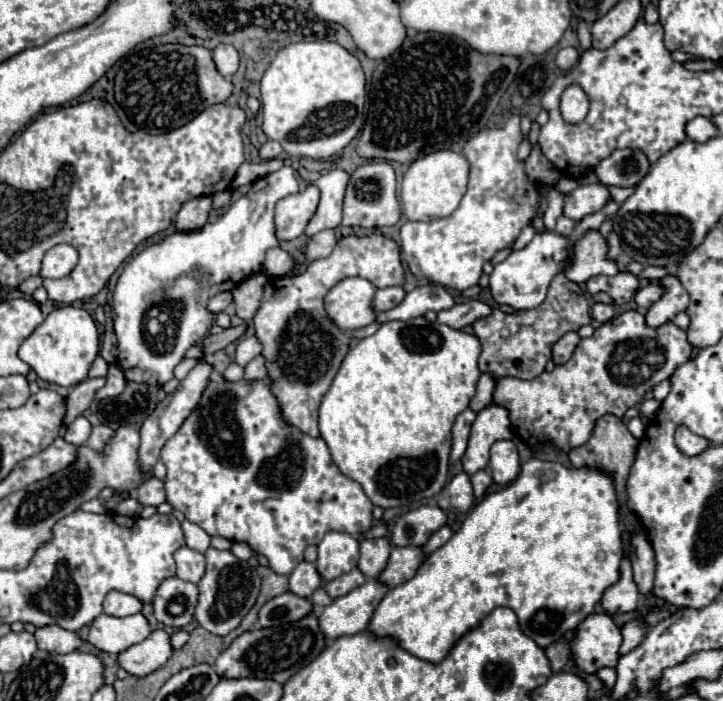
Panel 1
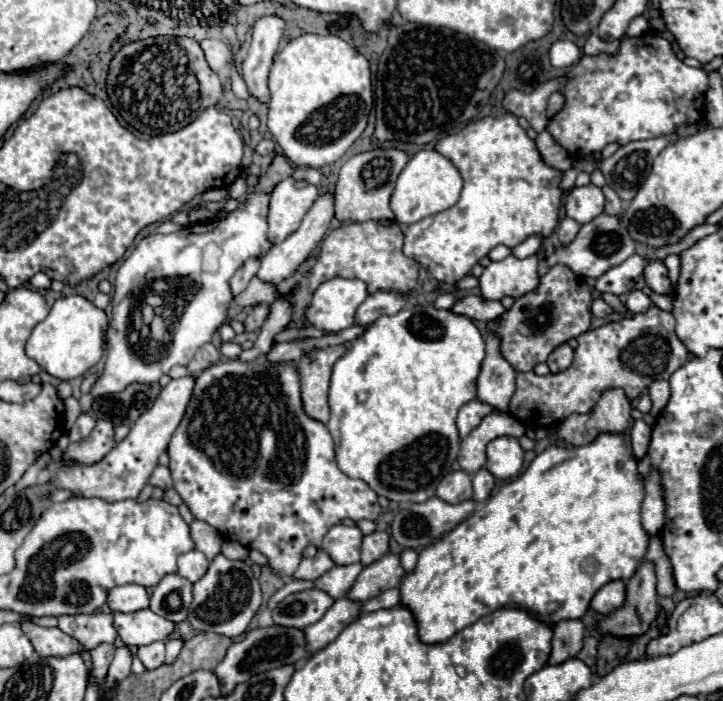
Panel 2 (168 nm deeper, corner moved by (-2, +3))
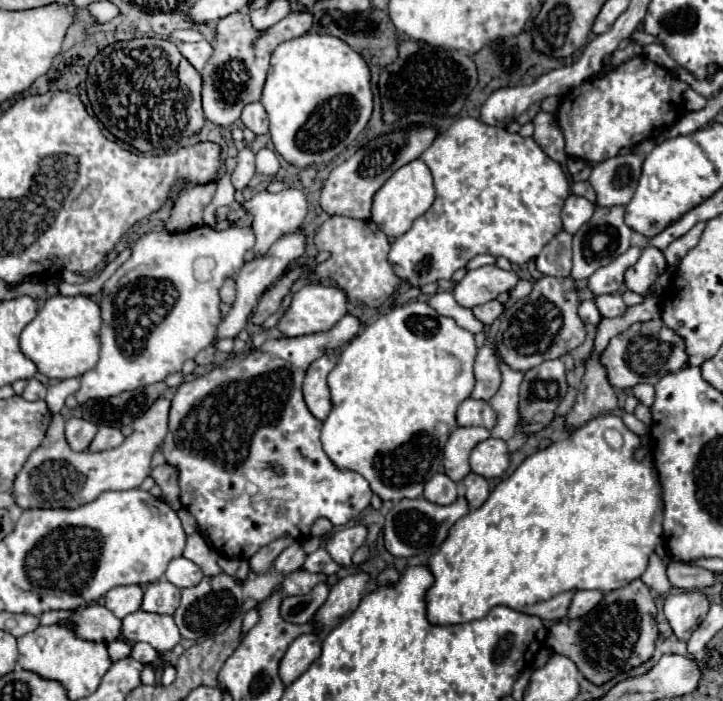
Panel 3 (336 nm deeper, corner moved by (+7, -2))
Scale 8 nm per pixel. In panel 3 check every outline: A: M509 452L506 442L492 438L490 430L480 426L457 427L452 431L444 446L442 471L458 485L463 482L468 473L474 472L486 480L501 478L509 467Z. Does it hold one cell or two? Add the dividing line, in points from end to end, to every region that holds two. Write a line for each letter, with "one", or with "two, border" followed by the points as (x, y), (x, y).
A: two, border (490, 436), (482, 440), (471, 451), (468, 458), (471, 471)

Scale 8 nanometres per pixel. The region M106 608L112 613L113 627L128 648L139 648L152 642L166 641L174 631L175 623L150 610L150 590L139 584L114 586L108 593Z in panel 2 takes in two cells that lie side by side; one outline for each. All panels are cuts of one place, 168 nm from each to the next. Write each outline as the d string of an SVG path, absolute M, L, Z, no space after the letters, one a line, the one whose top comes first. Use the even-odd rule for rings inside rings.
M139 584L114 586L109 590L106 608L111 613L132 613L150 608L150 590Z
M150 608L132 613L114 612L112 619L118 637L128 648L166 641L176 627L175 623L155 614Z

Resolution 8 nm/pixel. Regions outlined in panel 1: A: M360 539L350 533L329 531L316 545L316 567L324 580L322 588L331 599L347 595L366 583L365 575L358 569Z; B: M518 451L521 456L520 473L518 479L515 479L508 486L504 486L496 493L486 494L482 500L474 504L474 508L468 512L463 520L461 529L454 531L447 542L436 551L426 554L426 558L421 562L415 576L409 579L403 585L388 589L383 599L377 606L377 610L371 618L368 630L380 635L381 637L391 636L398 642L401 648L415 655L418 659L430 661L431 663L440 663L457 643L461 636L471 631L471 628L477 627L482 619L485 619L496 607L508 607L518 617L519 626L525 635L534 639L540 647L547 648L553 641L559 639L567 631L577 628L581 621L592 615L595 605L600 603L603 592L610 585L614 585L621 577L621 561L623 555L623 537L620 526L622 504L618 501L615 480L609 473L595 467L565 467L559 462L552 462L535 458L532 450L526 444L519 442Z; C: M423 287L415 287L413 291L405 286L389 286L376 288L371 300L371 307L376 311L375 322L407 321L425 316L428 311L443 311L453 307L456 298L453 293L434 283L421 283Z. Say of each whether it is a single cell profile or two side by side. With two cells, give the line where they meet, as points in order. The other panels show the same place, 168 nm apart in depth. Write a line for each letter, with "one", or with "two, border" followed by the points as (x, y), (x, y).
A: two, border (357, 566), (355, 565), (335, 578), (324, 581)
B: one
C: two, border (407, 290), (402, 301), (396, 306), (377, 313)

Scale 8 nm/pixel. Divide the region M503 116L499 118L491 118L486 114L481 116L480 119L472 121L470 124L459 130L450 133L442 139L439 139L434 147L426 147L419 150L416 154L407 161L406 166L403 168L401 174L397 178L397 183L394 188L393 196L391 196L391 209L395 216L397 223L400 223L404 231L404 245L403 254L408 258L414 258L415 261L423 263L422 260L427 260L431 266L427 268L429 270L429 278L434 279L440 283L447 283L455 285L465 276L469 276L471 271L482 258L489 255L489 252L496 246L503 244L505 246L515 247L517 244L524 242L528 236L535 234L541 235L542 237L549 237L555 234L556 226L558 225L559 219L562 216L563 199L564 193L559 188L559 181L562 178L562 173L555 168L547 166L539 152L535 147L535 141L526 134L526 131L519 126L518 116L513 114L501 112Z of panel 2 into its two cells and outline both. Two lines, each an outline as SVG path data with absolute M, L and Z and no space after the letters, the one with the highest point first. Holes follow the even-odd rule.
M501 112L503 116L491 118L486 114L480 119L459 130L450 133L439 139L434 148L455 164L463 179L459 201L454 206L438 214L427 216L419 222L410 224L403 228L404 245L403 254L408 258L423 263L427 260L431 266L429 278L440 283L455 285L471 271L482 258L489 255L489 252L496 246L515 247L524 242L528 236L535 234L542 237L549 237L555 234L556 226L562 216L564 193L559 188L559 181L562 173L555 168L547 166L535 147L535 141L526 134L526 131L519 126L518 116Z
M434 147L421 149L407 161L397 178L390 203L395 220L405 227L432 214L443 212L457 204L462 189L461 173L449 158L442 156Z

